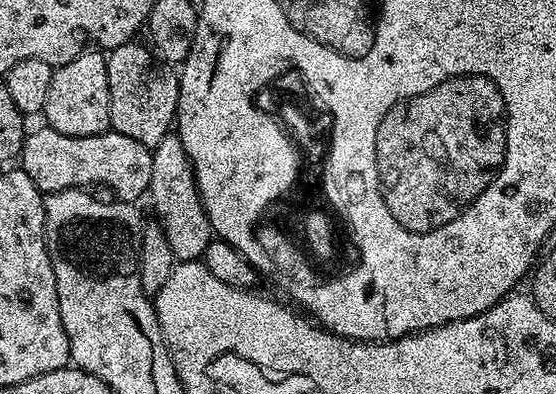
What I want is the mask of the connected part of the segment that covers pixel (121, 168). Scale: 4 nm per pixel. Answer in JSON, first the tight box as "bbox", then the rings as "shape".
{"bbox":[20,125,154,203],"shape":[[[48,125],[41,126],[27,134],[20,156],[20,170],[32,177],[39,191],[67,191],[70,187],[90,189],[93,183],[99,183],[102,187],[111,187],[118,194],[115,196],[124,203],[134,203],[149,192],[154,156],[151,148],[140,145],[140,141],[132,141],[132,137],[124,137],[124,133],[116,133],[112,129],[92,137],[68,137],[68,133],[60,133]]]}

